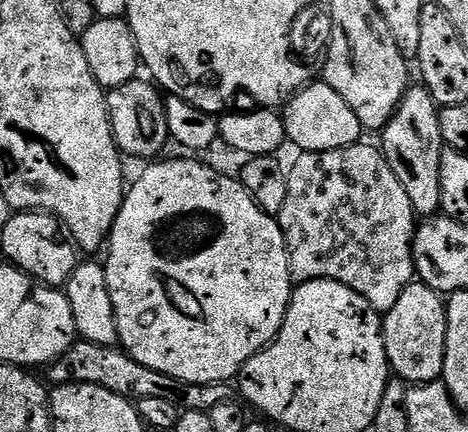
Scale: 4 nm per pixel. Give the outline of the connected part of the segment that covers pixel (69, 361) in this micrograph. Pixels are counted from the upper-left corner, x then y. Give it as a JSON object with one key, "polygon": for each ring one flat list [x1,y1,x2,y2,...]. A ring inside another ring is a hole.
{"polygon":[[79,339,74,345,62,355,61,360,55,360,49,365,50,372,49,383,57,386,60,384,99,384,104,386,104,390,112,390,120,394,126,400,137,402,144,398,165,398,167,402,177,404,182,412,208,412,212,406,220,406,220,402,231,399,231,385,223,382,221,384,193,384,192,382,180,382,180,378,172,378,168,374,160,374,156,370,148,370,140,362,136,362,131,356,118,346,100,346,99,344,90,344,84,339]]}

